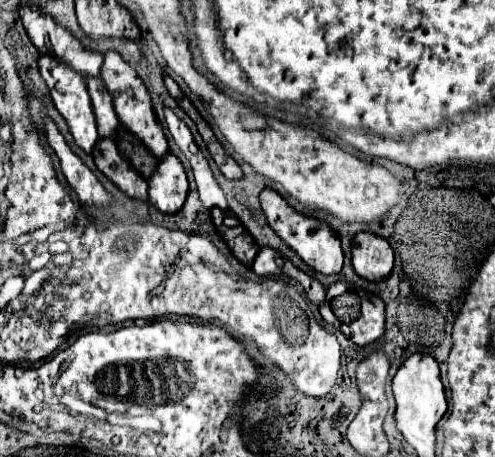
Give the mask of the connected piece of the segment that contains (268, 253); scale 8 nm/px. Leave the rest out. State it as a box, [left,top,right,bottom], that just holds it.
[253,247,285,275]

